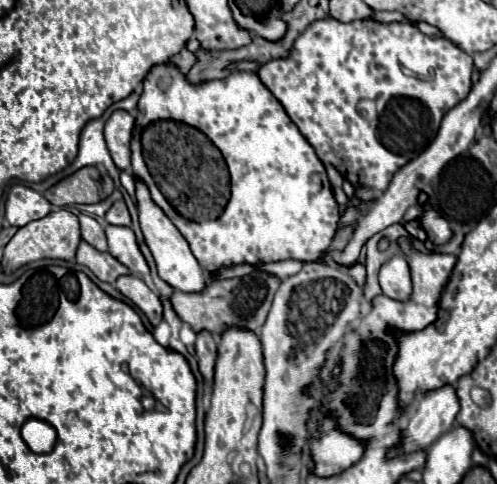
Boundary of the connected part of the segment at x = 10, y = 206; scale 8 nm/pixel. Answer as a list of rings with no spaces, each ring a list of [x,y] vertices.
[[[13,185],[5,203],[5,217],[13,227],[25,227],[29,221],[47,217],[51,209],[51,203],[41,193],[25,185]]]

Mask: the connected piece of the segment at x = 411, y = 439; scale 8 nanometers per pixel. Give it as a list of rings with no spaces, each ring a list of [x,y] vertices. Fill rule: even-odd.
[[[443,385],[441,389],[423,393],[417,401],[417,409],[405,423],[403,445],[389,451],[389,455],[427,449],[435,439],[439,439],[455,425],[459,409],[461,405],[453,385]]]

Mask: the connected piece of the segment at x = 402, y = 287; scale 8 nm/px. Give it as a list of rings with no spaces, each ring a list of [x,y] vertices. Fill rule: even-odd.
[[[393,255],[379,271],[379,283],[387,297],[407,301],[411,297],[411,273],[409,263],[401,255]]]

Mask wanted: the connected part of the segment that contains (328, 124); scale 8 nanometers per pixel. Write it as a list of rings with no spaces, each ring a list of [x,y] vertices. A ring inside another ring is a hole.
[[[327,17],[327,19],[321,19],[321,21],[313,21],[313,23],[295,39],[295,43],[293,43],[293,47],[291,47],[291,51],[289,51],[287,57],[271,59],[271,61],[267,61],[267,63],[261,63],[259,69],[257,69],[257,75],[259,75],[261,83],[263,83],[263,85],[277,97],[277,101],[283,105],[283,109],[285,109],[287,115],[289,115],[289,119],[299,127],[301,135],[309,141],[309,145],[315,149],[317,157],[319,157],[323,163],[333,165],[333,167],[335,167],[347,181],[351,181],[355,187],[357,187],[357,185],[363,185],[363,187],[369,187],[369,189],[381,193],[381,191],[385,191],[385,189],[389,187],[393,175],[395,175],[405,163],[409,163],[409,161],[415,159],[421,151],[425,151],[425,149],[429,147],[429,143],[435,139],[435,135],[437,135],[437,131],[439,131],[439,123],[441,123],[443,115],[445,115],[449,109],[453,109],[459,101],[463,101],[463,99],[467,97],[467,93],[469,93],[469,89],[471,89],[471,71],[473,71],[473,59],[471,59],[465,51],[461,51],[461,49],[459,49],[457,45],[453,45],[449,39],[443,39],[443,37],[433,39],[433,37],[423,35],[423,33],[421,33],[415,25],[411,25],[411,23],[379,23],[379,21],[375,21],[375,19],[361,19],[361,21],[341,23],[341,21],[333,19],[333,17]],[[403,67],[407,67],[413,75],[423,75],[423,77],[427,77],[427,75],[433,73],[435,77],[433,77],[433,79],[427,79],[427,81],[421,81],[421,79],[413,77],[413,75],[405,75],[405,73],[403,73]],[[361,99],[373,99],[373,101],[377,103],[377,119],[375,119],[375,121],[365,121],[365,119],[359,115],[357,103],[359,103]]]

